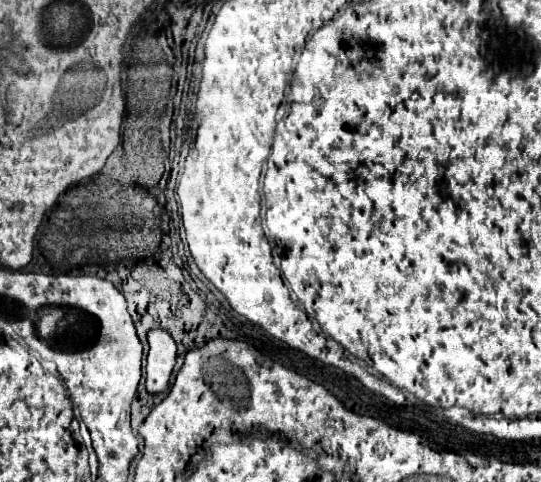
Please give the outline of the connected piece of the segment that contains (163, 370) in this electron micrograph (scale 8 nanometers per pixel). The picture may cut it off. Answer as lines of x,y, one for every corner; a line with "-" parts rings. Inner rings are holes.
154,328
148,332
148,362
146,362
146,388
150,394
166,390
168,378
176,362
176,344
168,330

